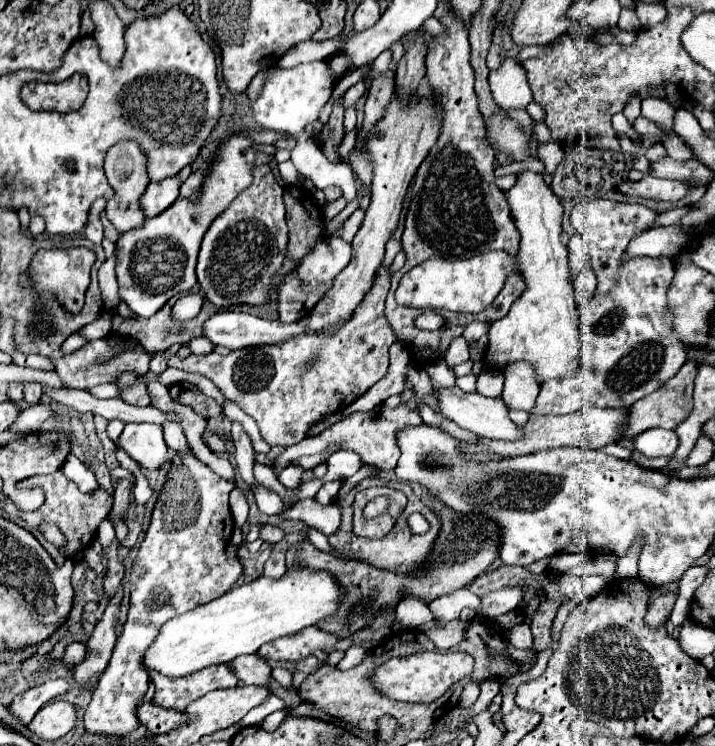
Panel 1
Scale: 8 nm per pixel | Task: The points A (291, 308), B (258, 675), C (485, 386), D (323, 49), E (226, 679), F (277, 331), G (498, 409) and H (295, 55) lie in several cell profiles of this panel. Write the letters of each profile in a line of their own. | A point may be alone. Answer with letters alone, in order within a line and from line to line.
A
B
C
D H
E
F
G

